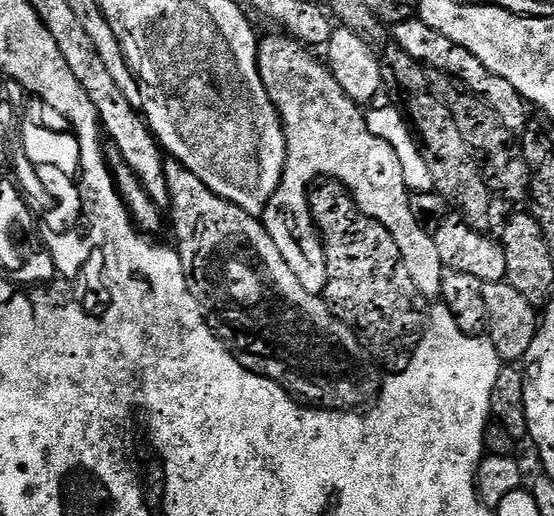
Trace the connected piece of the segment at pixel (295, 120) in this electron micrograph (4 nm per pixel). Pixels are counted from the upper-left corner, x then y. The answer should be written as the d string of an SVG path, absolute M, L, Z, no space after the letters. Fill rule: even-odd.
M287 34L268 36L259 41L256 53L266 94L280 115L286 138L284 178L270 198L262 217L264 229L274 238L274 246L290 262L290 270L298 274L310 294L320 296L328 282L324 261L324 242L320 229L312 221L308 194L314 182L331 178L352 193L357 205L374 218L398 242L398 250L414 278L421 297L439 297L442 290L444 263L438 254L433 233L418 226L410 214L410 191L434 190L430 168L403 112L395 105L371 107L364 121L361 105L355 104L338 86L323 59L315 60L309 49ZM389 144L396 148L396 152ZM409 187L409 188L408 188Z

